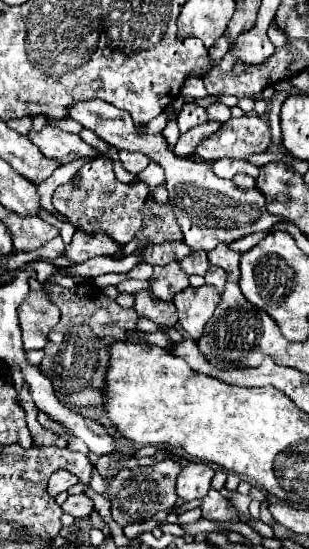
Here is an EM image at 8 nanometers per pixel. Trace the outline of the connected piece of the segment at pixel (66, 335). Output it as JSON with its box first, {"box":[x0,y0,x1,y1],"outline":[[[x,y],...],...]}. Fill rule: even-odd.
{"box":[40,284,170,410],"outline":[[[46,284],[46,290],[50,292],[52,302],[58,304],[62,310],[60,322],[50,332],[50,340],[44,348],[44,360],[40,362],[40,370],[44,376],[48,376],[54,384],[54,392],[58,400],[68,406],[70,410],[84,408],[84,406],[100,406],[104,402],[102,388],[106,386],[106,370],[110,360],[110,346],[118,340],[126,342],[128,332],[136,332],[140,340],[146,340],[154,346],[168,348],[170,338],[166,336],[164,328],[160,328],[154,334],[138,330],[138,314],[132,308],[122,308],[114,300],[106,298],[100,288],[94,284],[82,284],[72,290],[66,290],[56,284]],[[68,348],[68,356],[62,356],[62,352]]]}

